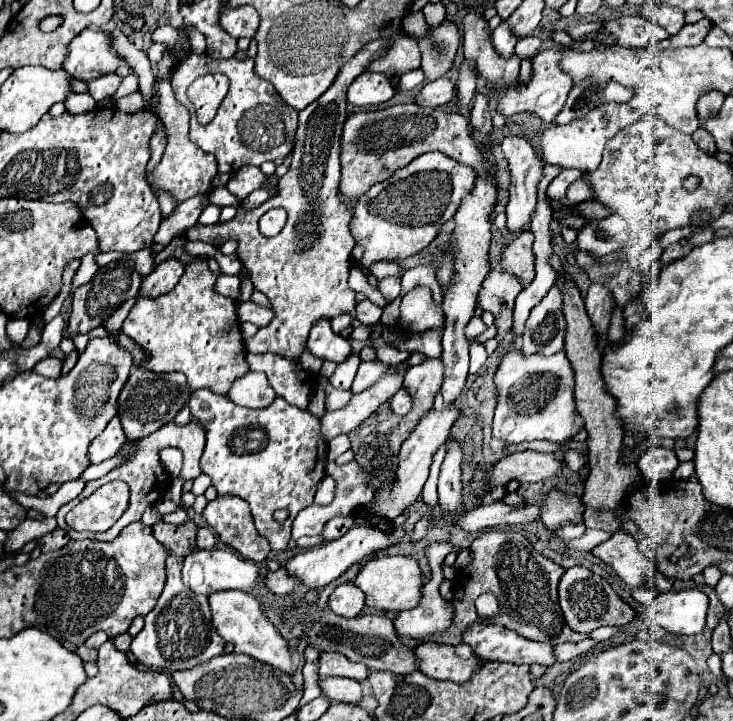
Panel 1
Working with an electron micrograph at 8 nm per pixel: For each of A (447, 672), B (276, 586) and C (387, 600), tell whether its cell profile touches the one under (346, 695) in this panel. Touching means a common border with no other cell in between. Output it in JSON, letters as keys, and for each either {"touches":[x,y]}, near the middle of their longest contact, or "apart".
{"A":"apart","B":"apart","C":"apart"}

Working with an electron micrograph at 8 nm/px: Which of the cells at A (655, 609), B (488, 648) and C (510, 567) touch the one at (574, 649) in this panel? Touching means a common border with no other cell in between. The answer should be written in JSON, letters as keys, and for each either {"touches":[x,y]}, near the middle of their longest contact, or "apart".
{"A":"apart","B":{"touches":[553,654]},"C":{"touches":[570,641]}}

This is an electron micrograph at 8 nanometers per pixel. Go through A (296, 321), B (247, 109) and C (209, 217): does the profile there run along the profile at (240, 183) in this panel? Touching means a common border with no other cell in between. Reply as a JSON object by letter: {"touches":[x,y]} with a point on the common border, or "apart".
{"A":{"touches":[232,193]},"B":{"touches":[243,166]},"C":"apart"}

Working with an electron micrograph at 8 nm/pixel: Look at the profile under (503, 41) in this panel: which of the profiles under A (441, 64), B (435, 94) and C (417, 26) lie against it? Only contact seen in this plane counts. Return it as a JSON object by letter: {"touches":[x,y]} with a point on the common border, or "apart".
{"A":"apart","B":"apart","C":"apart"}

